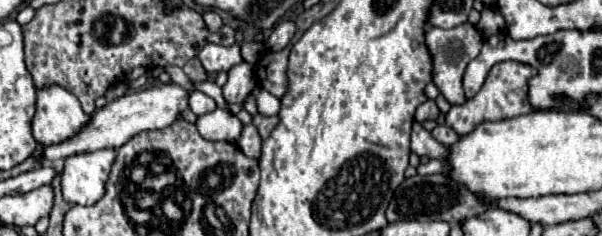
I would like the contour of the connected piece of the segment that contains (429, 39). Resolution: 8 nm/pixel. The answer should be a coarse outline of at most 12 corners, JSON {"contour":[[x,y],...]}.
{"contour":[[470,22],[430,26],[426,44],[434,84],[450,104],[464,104],[462,76],[480,54]]}

